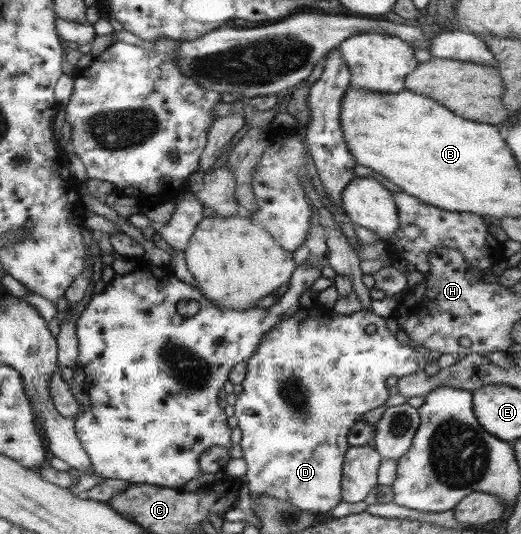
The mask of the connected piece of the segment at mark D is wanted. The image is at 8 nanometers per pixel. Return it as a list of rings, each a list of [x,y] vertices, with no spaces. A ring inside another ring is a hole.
[[[316,301],[309,307],[298,303],[286,318],[260,337],[254,352],[244,361],[241,392],[232,406],[236,428],[241,431],[239,445],[247,466],[245,476],[249,497],[255,501],[269,495],[314,515],[330,512],[342,501],[340,481],[350,428],[362,419],[364,413],[385,402],[387,377],[400,378],[423,372],[423,367],[434,358],[433,353],[412,347],[400,337],[391,335],[385,326],[385,318],[369,310],[361,309],[341,316]],[[367,325],[375,325],[371,334],[365,332]]]

